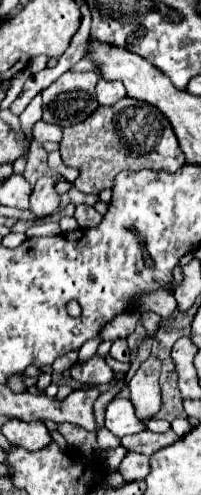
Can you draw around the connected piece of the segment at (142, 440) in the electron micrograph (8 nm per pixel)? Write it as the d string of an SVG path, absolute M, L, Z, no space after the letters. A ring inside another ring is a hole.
M142 430L138 434L130 434L130 436L124 436L122 438L122 446L132 450L132 452L140 452L140 454L146 454L146 456L152 456L154 452L158 452L160 448L166 448L170 446L172 442L176 442L178 436L168 430L164 434L154 434L150 430Z

